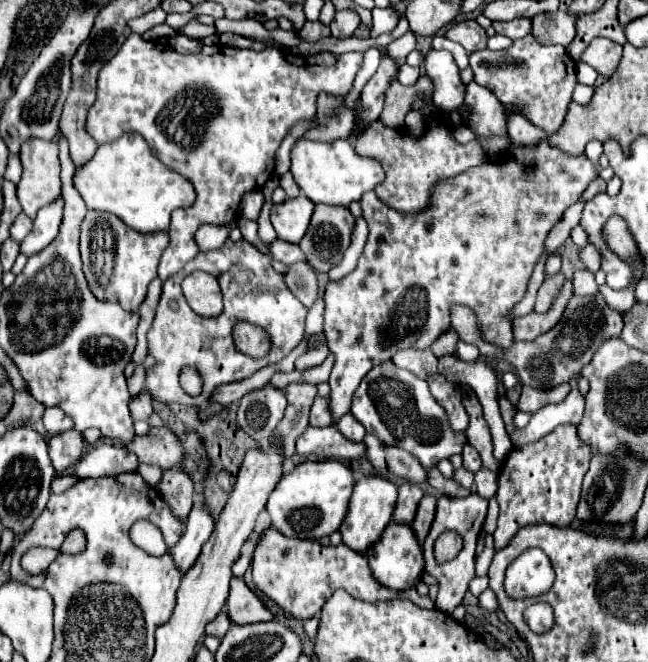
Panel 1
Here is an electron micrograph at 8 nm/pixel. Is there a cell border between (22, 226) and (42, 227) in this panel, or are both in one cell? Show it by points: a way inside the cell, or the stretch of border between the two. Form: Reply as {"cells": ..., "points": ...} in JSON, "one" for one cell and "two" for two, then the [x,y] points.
{"cells":"two","points":[[20,244],[23,242],[23,239],[25,239],[25,237],[32,231],[33,220]]}

